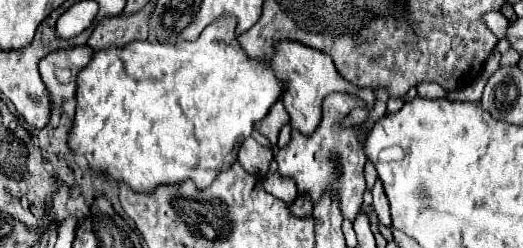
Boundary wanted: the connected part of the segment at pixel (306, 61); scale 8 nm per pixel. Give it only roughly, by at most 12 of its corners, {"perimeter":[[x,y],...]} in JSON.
{"perimeter":[[278,42],[272,68],[292,130],[312,134],[332,92],[369,106],[372,88],[340,78],[332,58],[298,42]]}

